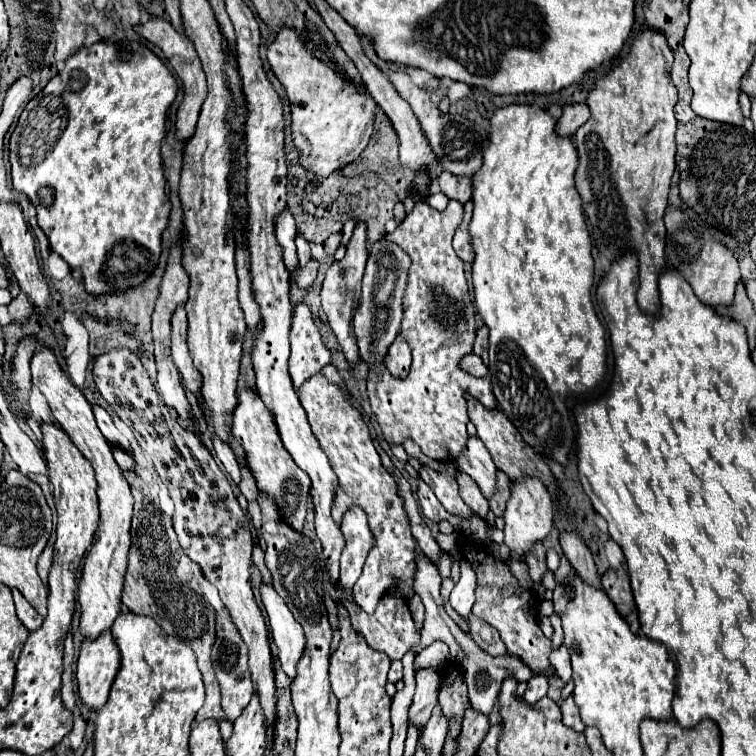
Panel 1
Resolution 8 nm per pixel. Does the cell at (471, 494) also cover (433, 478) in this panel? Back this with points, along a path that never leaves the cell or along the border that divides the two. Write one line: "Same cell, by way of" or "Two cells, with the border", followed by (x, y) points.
Two cells, with the border (455, 478), (457, 480), (459, 486), (459, 493), (461, 494), (463, 501), (465, 501), (465, 503), (472, 509), (472, 512), (475, 512), (476, 514)

